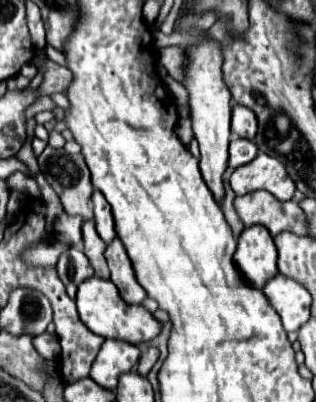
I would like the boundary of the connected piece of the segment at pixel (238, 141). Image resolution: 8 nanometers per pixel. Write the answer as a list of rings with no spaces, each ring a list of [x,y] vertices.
[[[232,138],[230,140],[230,168],[238,168],[244,166],[248,162],[252,162],[258,154],[258,148],[254,146],[252,140],[246,138]]]

